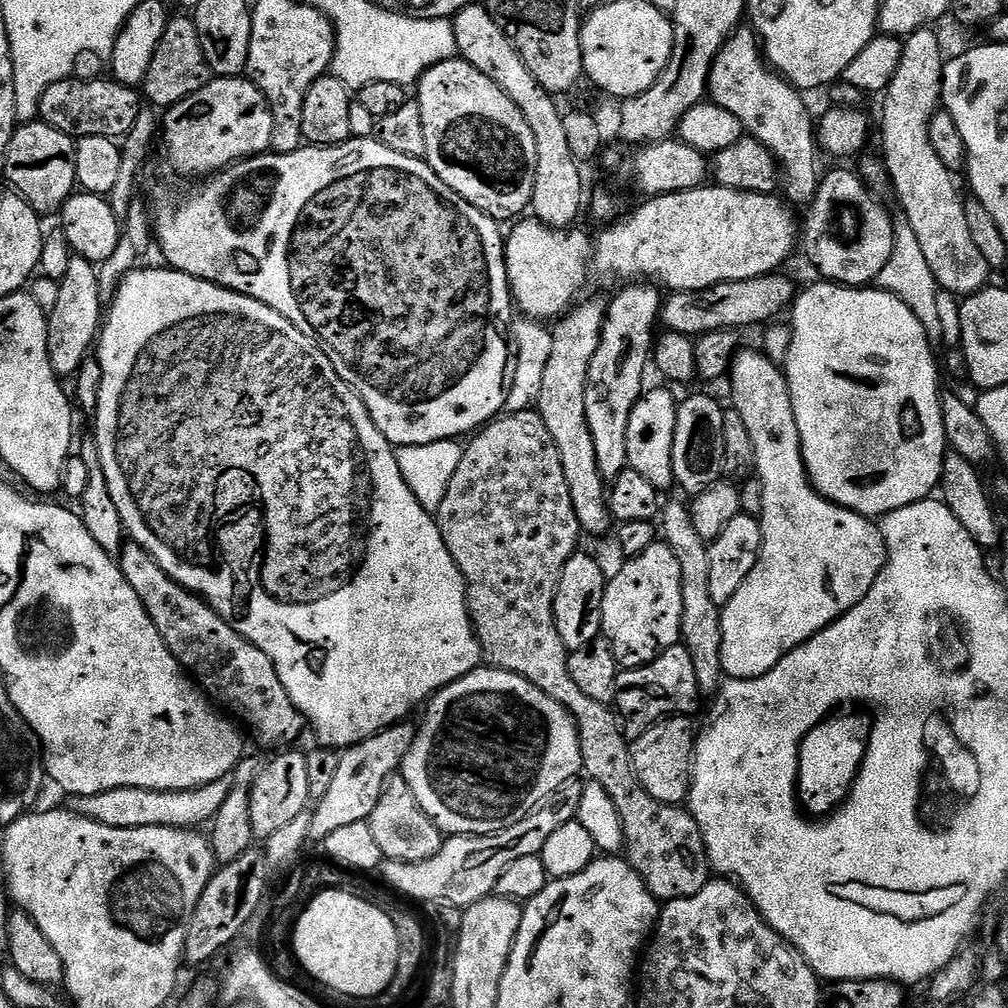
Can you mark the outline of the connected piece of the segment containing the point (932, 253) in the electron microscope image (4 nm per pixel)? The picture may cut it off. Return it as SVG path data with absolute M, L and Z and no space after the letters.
M931 27L918 30L910 34L904 40L902 50L902 62L898 62L898 74L890 82L887 92L883 93L884 117L880 124L884 127L884 156L882 163L888 169L888 178L891 187L895 190L896 196L900 199L899 207L906 214L910 226L914 226L914 234L918 234L918 242L926 253L926 262L930 270L934 270L936 283L940 285L945 293L953 292L959 298L967 298L974 292L989 283L988 275L990 269L985 258L982 258L981 251L974 246L970 238L969 227L966 224L966 215L963 210L964 200L956 189L954 173L946 170L934 154L934 146L930 146L930 122L932 116L938 111L942 104L944 94L944 65L946 55L940 49L940 40L932 33Z

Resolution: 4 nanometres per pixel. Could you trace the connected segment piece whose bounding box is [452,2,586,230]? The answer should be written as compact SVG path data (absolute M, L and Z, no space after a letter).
M473 2L452 20L452 29L456 35L456 51L459 59L465 60L474 70L482 70L490 82L494 82L522 110L522 118L526 118L526 126L530 126L530 134L534 134L536 147L536 177L534 178L534 194L530 212L535 219L541 220L547 228L568 230L580 216L580 207L585 207L584 180L580 177L581 165L570 154L570 146L566 143L566 133L562 122L562 108L555 104L553 93L547 92L530 74L526 62L518 54L518 50L506 38L506 34L494 22L483 3Z

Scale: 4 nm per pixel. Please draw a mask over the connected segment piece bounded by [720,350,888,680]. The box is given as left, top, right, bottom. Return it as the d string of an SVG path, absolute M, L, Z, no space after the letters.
M737 351L736 359L732 362L730 369L730 381L732 380L732 400L731 403L742 414L742 422L749 426L754 426L754 439L756 441L756 471L755 475L762 482L762 514L758 517L760 529L762 530L762 546L758 554L758 562L750 574L746 574L746 582L738 586L738 594L730 598L730 602L723 605L720 613L722 622L722 666L724 667L725 677L734 680L757 680L759 676L765 676L786 654L790 654L798 646L805 644L809 638L816 636L825 628L834 623L838 617L845 616L874 586L880 571L884 569L884 563L888 560L888 551L884 545L884 536L880 533L879 527L869 517L860 516L853 512L851 508L842 508L839 504L833 504L831 500L821 496L812 486L812 481L808 479L808 472L804 469L804 459L800 449L800 435L798 426L794 418L794 406L792 405L792 395L788 389L787 375L782 371L781 365L775 364L763 351L744 352Z

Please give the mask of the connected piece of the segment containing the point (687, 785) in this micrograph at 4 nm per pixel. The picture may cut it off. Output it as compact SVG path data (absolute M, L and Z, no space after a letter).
M673 716L651 724L638 739L631 741L632 773L646 794L663 804L683 805L692 789L694 731L682 716Z

